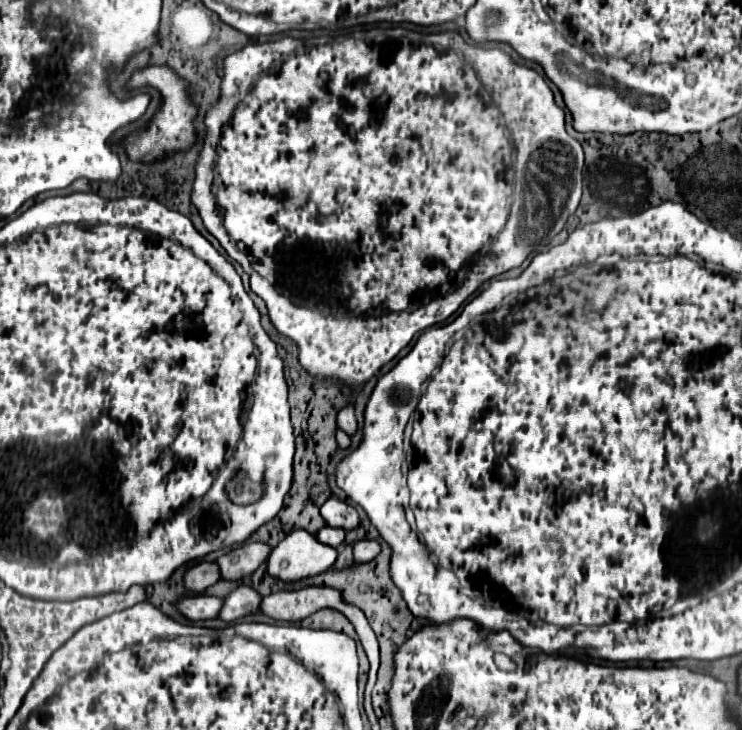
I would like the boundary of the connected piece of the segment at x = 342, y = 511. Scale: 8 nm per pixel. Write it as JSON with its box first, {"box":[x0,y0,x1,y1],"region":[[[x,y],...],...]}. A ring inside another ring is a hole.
{"box":[320,497,360,531],"region":[[[330,497],[320,507],[320,513],[330,527],[342,527],[342,529],[348,531],[348,529],[356,529],[358,523],[360,523],[356,509],[352,505],[348,505],[346,501],[340,501],[336,497]]]}

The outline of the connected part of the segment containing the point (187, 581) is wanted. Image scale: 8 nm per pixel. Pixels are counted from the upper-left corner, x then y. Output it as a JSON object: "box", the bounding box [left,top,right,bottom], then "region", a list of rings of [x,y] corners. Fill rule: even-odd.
{"box":[184,561,220,593],"region":[[[202,561],[186,569],[184,573],[184,587],[192,593],[202,593],[206,587],[214,585],[220,579],[218,565],[214,561]]]}

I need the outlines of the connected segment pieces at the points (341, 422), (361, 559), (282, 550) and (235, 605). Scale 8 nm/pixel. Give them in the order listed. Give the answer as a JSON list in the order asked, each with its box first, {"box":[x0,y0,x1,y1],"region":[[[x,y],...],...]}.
[{"box":[338,399,356,435],"region":[[[350,399],[340,411],[338,411],[338,427],[344,429],[348,435],[356,431],[356,417],[354,417],[354,399]]]},{"box":[352,541,380,563],"region":[[[356,541],[352,545],[352,553],[354,553],[354,561],[356,563],[368,563],[370,559],[374,559],[380,551],[378,541]]]},{"box":[268,531,338,581],"region":[[[308,531],[288,533],[268,557],[268,573],[282,581],[298,581],[330,569],[338,553],[334,547],[318,543]]]},{"box":[218,585,260,623],"region":[[[238,585],[234,591],[230,591],[222,603],[222,609],[218,613],[218,619],[230,623],[236,621],[240,617],[246,617],[250,613],[258,611],[258,603],[260,603],[260,595],[248,587],[248,585]]]}]

